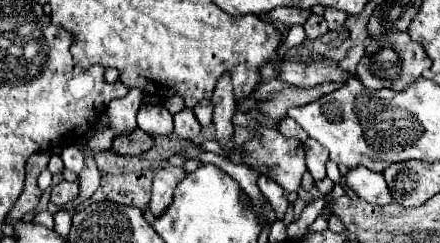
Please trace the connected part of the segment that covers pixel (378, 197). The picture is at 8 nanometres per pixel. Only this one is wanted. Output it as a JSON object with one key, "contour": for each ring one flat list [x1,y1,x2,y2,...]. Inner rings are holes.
{"contour":[[357,166,355,170,349,170,345,174,345,184,363,200,371,202,371,204,379,204,385,206,391,202,391,194,389,188,385,184,383,174,371,172,363,166]]}

